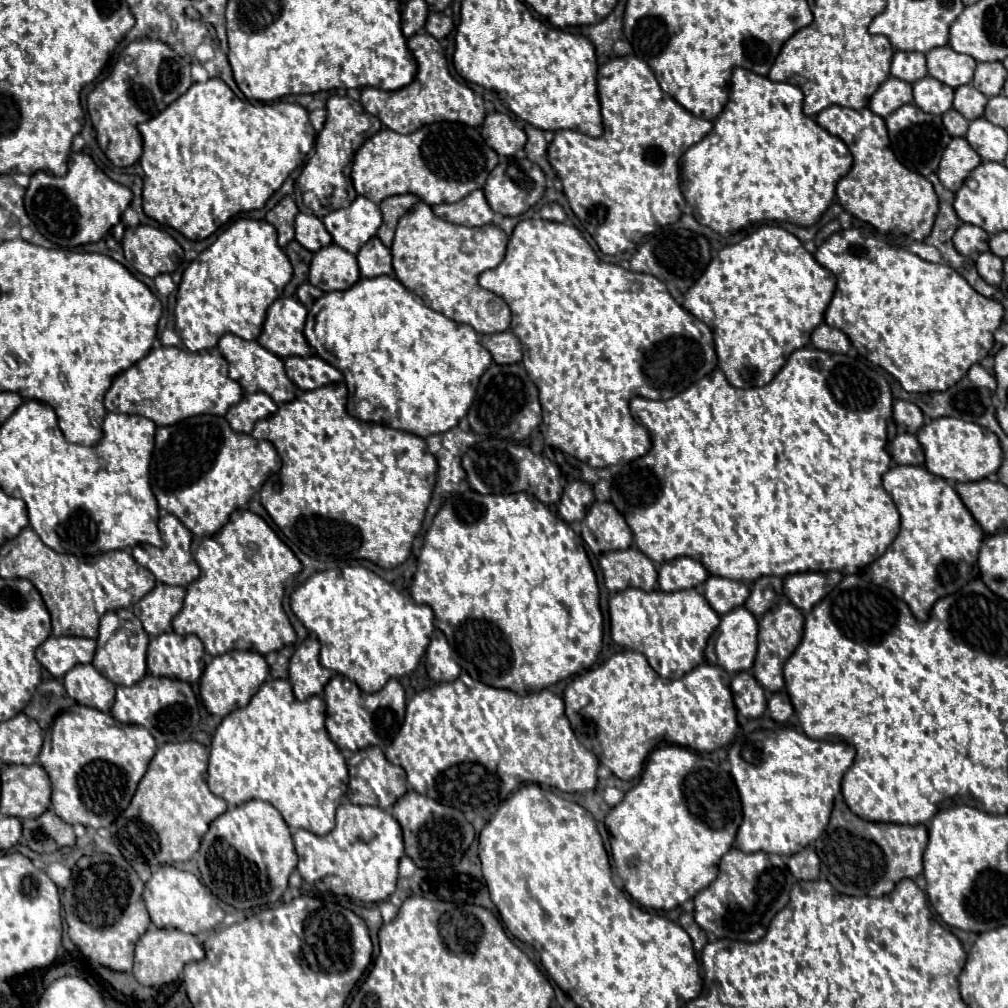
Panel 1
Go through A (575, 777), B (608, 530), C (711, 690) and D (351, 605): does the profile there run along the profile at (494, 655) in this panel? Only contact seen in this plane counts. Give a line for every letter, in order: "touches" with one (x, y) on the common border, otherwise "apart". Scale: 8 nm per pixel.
A: touches (500, 687)
B: touches (582, 541)
C: touches (584, 670)
D: touches (423, 603)

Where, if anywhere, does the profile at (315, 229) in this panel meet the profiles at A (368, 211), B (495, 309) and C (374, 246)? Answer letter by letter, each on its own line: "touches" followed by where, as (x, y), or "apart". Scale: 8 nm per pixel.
A: touches (327, 230)
B: apart
C: apart

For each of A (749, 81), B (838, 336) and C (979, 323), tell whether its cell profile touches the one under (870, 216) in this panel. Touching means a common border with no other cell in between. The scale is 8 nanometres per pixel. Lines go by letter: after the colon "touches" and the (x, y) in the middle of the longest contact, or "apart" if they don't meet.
A: touches (845, 145)
B: apart
C: touches (889, 242)

